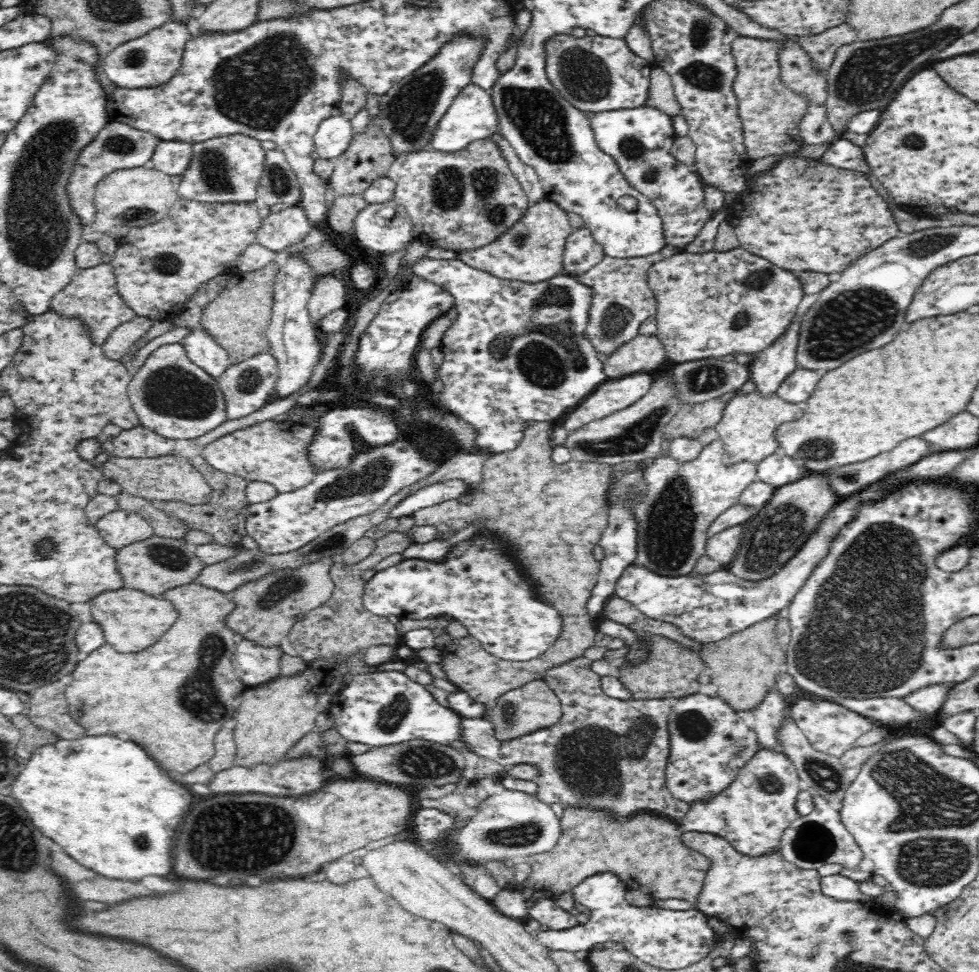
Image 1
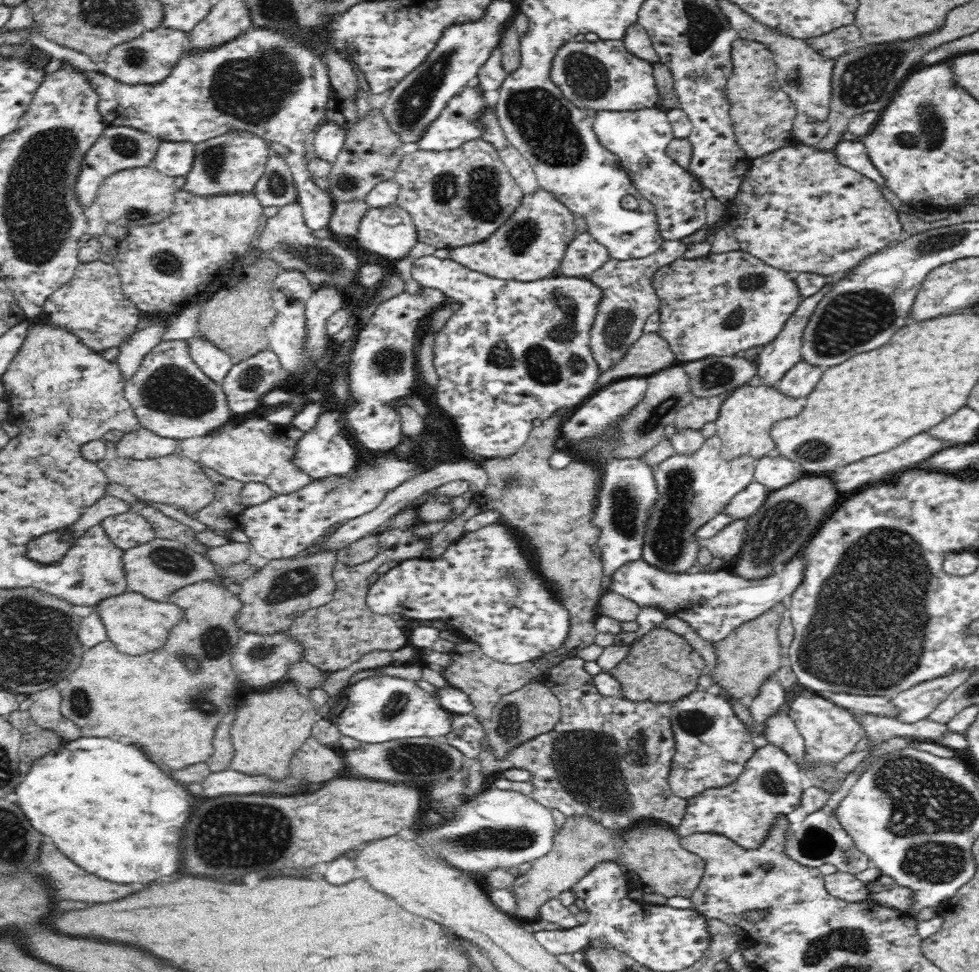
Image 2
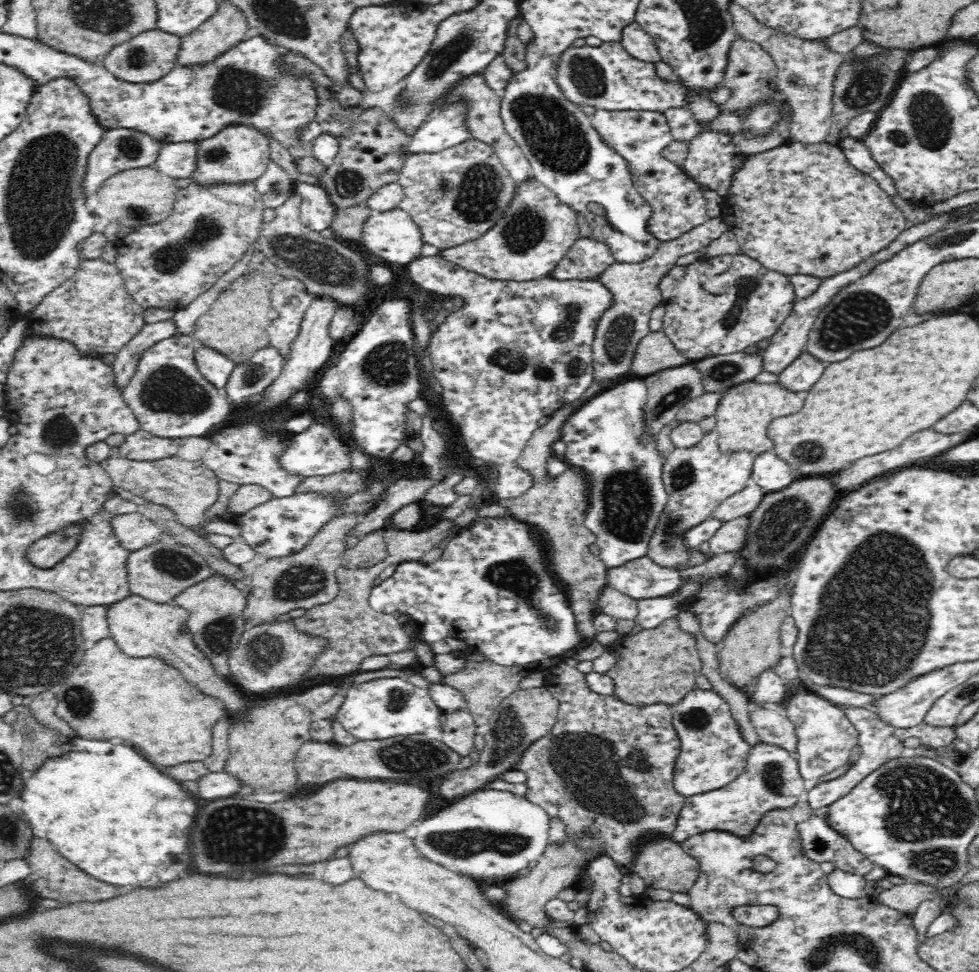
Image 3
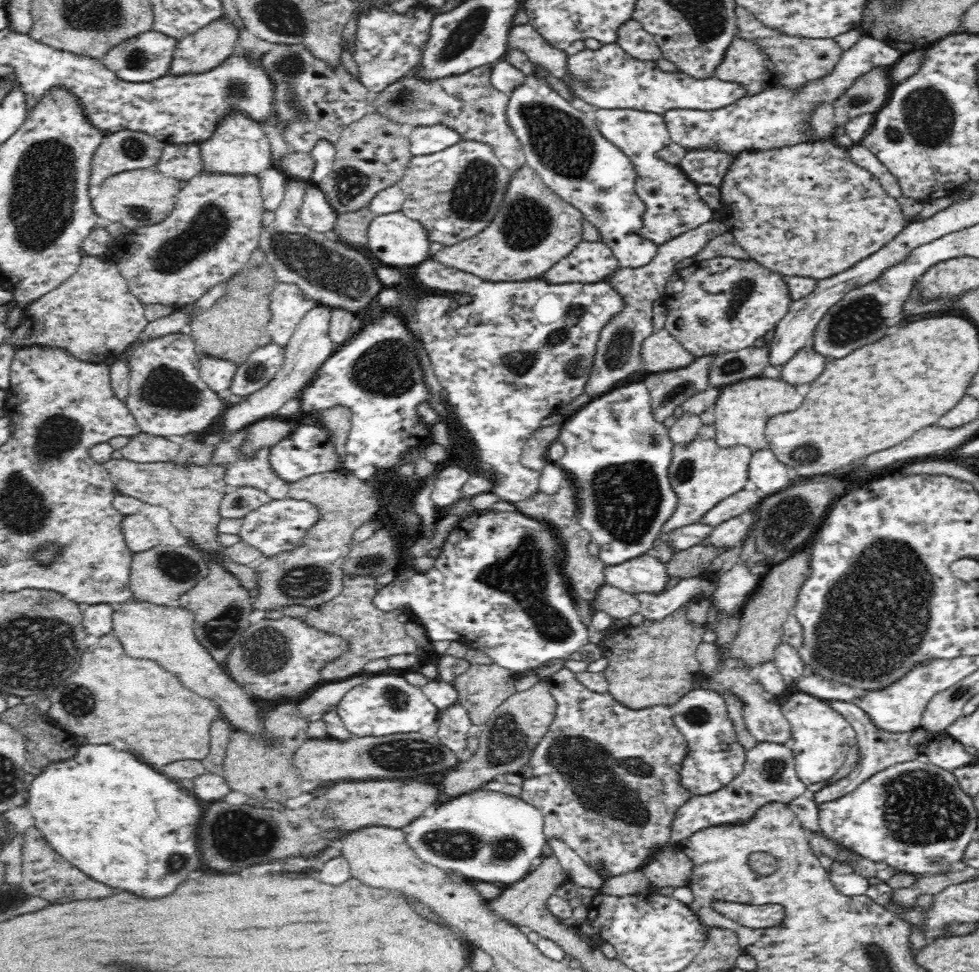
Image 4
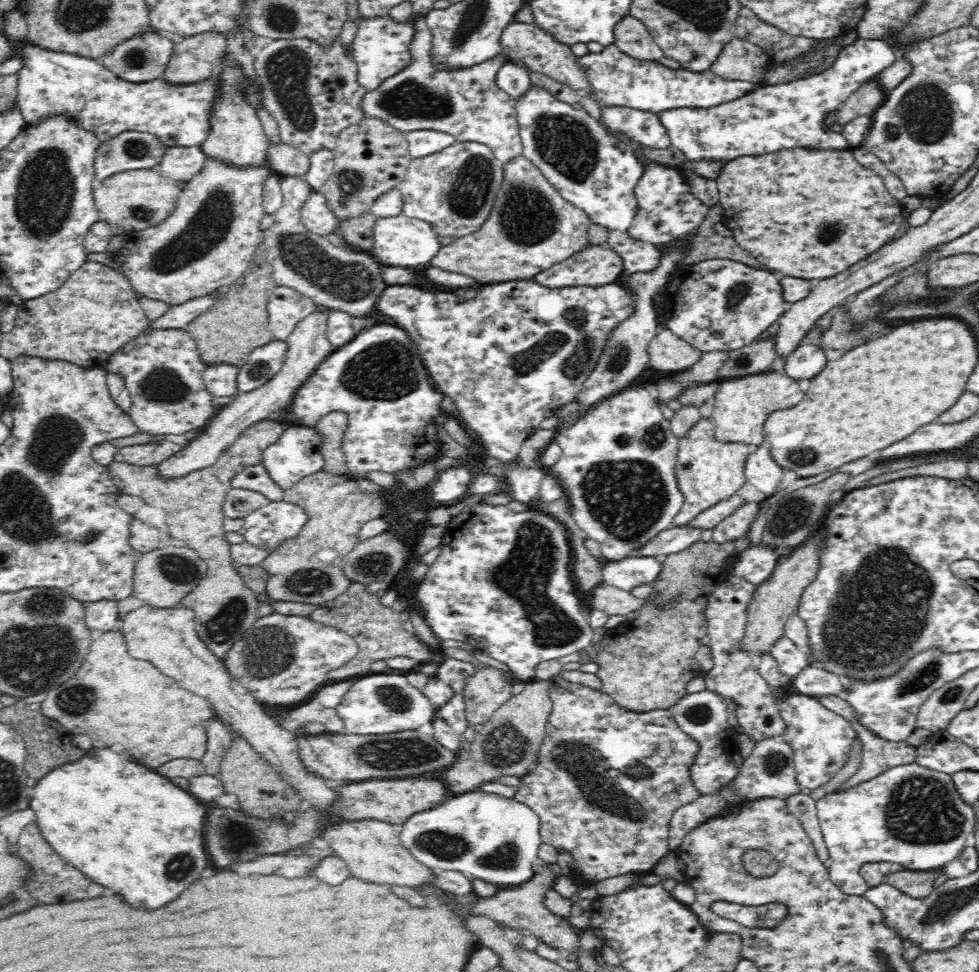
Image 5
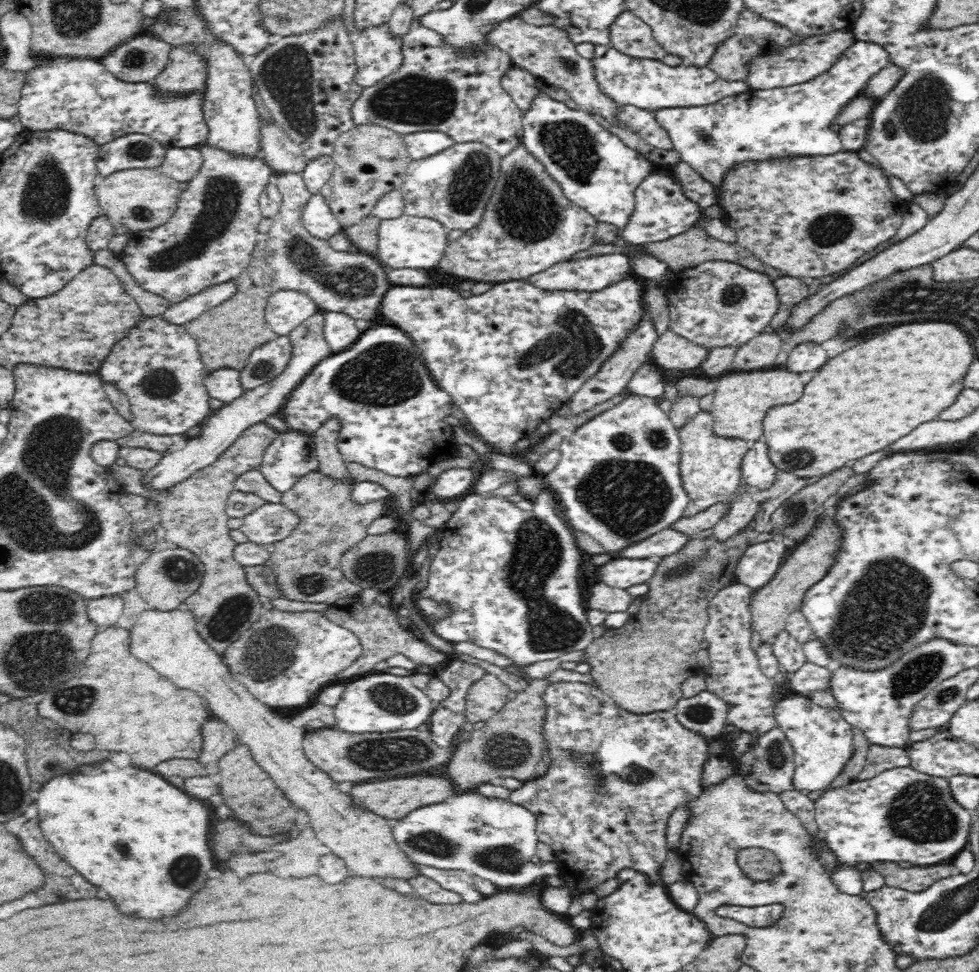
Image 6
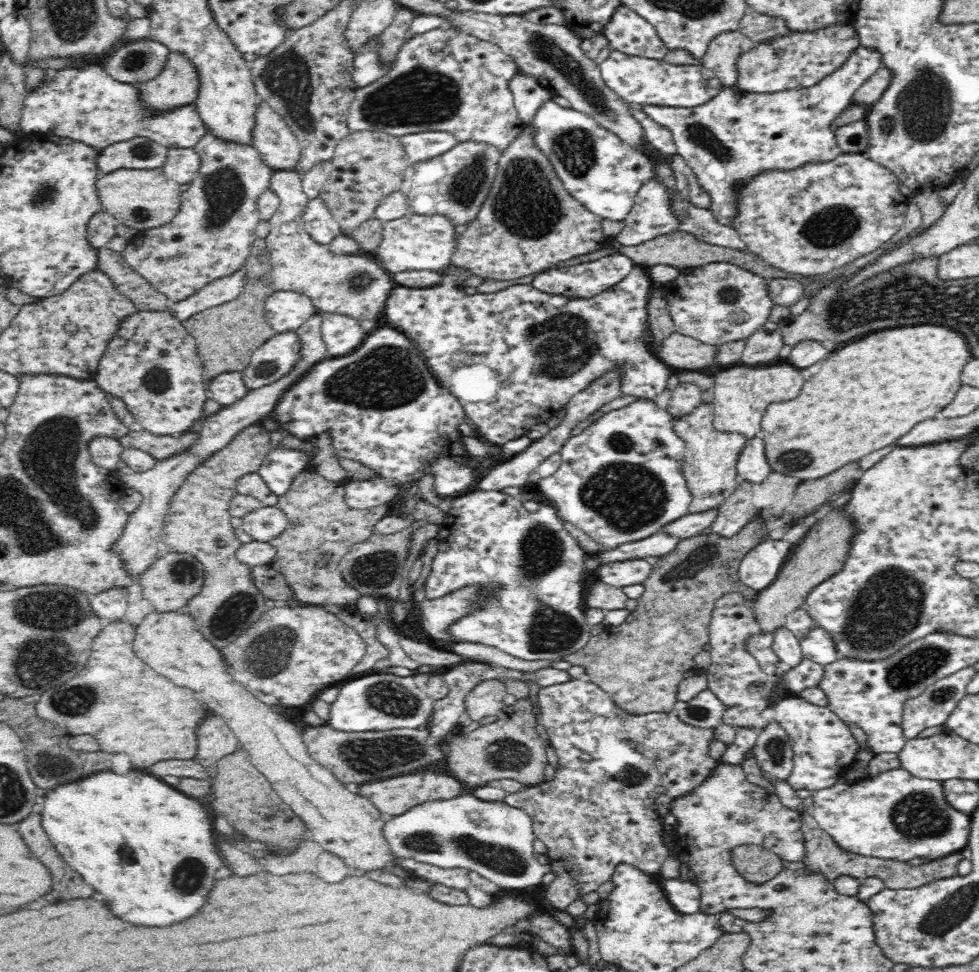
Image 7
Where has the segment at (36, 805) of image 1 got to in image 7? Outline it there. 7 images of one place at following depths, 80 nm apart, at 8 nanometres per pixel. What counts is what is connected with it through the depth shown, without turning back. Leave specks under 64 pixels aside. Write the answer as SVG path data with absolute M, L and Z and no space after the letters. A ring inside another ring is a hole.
M100 772L50 790L44 800L42 826L60 856L94 886L94 890L104 894L104 902L114 916L136 926L160 928L194 916L202 904L206 904L206 896L216 884L214 874L222 868L222 858L212 838L212 820L206 810L158 778L140 772L126 776Z

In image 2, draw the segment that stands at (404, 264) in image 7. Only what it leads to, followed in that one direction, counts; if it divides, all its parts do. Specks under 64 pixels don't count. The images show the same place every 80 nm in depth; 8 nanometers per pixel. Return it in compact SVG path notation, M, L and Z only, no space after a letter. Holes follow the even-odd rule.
M397 204L386 208L371 207L359 222L356 237L366 250L393 262L408 256L419 242L411 216Z

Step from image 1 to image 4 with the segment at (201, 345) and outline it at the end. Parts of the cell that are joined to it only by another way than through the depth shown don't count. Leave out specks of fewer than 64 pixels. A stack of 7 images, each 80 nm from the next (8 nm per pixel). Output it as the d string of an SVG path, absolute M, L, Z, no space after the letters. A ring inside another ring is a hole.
M206 354L200 360L200 377L215 393L228 390L236 376L237 366L228 360L211 358Z

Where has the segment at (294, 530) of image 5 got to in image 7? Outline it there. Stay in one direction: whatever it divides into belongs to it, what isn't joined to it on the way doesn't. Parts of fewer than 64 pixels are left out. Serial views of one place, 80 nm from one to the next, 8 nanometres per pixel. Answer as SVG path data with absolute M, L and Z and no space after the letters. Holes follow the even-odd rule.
M264 507L254 509L243 517L241 528L244 529L253 540L266 540L270 542L277 534L284 530L285 516L280 509Z

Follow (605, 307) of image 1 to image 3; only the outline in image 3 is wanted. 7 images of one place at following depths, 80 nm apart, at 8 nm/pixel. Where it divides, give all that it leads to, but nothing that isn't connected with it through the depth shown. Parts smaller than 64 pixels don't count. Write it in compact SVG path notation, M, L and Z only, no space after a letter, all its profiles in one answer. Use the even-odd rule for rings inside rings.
M712 217L704 224L692 228L674 240L661 242L656 252L648 260L636 264L616 262L599 274L598 280L614 295L614 306L602 316L602 320L596 328L596 338L592 343L592 382L616 380L631 372L636 347L642 338L646 338L652 332L650 331L652 312L659 302L663 301L659 287L660 281L670 272L671 268L676 266L677 260L681 256L702 251L728 230L729 225L725 217Z

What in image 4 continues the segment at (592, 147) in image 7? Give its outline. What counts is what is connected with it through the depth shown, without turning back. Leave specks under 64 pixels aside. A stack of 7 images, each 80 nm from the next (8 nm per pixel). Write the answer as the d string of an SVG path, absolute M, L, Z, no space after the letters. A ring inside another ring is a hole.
M542 67L535 68L537 73L535 75L530 75L526 77L525 83L521 84L514 92L511 94L510 100L507 106L507 115L510 126L514 129L515 135L518 137L520 143L522 143L523 151L525 152L527 165L532 167L541 177L542 180L546 183L546 186L549 186L562 200L565 200L567 203L570 203L573 207L578 208L580 212L583 212L583 218L592 223L599 234L601 234L601 241L604 244L607 244L614 253L614 256L619 260L619 268L636 268L649 265L652 262L652 259L656 256L656 247L645 245L645 239L642 242L642 238L636 235L638 228L642 228L642 212L644 212L644 203L640 200L640 197L636 194L635 191L635 182L638 178L638 173L632 164L629 156L626 156L626 153L622 152L614 143L610 142L597 127L595 117L593 112L587 109L576 109L572 106L571 102L566 101L564 97L559 96L559 94L554 91L548 83L544 76L547 76L546 71Z

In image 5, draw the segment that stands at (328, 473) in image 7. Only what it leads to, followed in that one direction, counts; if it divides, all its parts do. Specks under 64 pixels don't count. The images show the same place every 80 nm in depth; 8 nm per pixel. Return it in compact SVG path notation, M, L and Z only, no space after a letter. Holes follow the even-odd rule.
M329 412L316 423L315 430L321 437L318 451L324 459L322 470L336 476L350 475L342 451L342 440L348 429L348 417L344 412Z

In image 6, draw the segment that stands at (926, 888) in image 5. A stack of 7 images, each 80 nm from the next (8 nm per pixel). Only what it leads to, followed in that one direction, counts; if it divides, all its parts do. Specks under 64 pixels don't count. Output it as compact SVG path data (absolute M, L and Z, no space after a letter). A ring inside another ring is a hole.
M876 860L876 862L856 862L852 867L856 871L878 871L884 877L885 885L901 888L910 892L920 892L928 888L934 881L952 876L954 860L944 860L932 866L900 867L897 862Z

